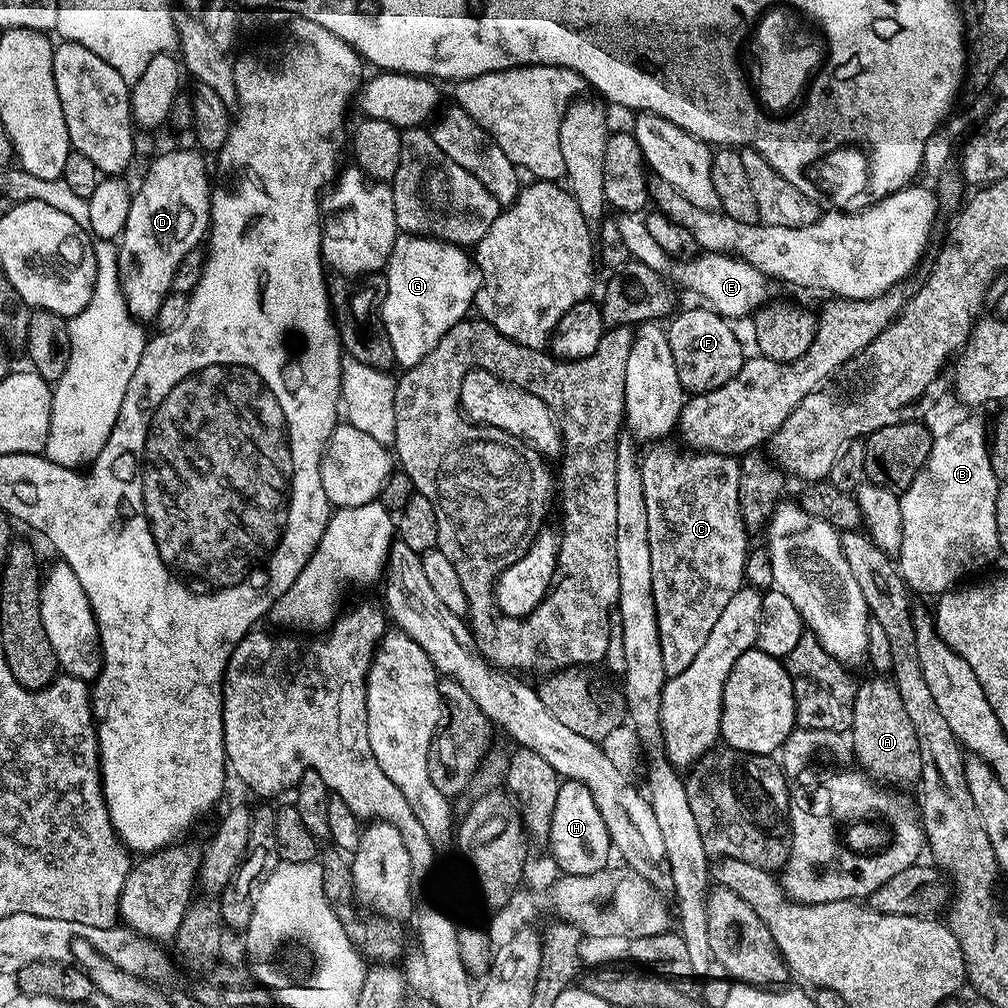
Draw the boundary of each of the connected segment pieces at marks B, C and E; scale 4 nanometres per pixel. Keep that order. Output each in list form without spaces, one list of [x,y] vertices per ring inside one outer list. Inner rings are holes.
[[[964,420],[954,425],[945,436],[937,435],[933,439],[930,458],[924,469],[900,496],[902,542],[898,549],[898,567],[901,578],[913,593],[925,592],[932,597],[943,594],[957,582],[968,578],[963,576],[986,567],[995,556],[1001,555],[996,513],[1001,483],[990,462],[990,436],[982,421]]]
[[[656,442],[639,461],[649,522],[650,567],[653,570],[653,600],[658,634],[667,677],[682,674],[694,662],[698,650],[710,638],[714,622],[734,594],[745,583],[745,568],[750,551],[750,533],[739,509],[738,478],[740,460],[718,451],[686,450],[679,452],[668,442]]]
[[[623,215],[618,222],[619,229],[622,233],[622,240],[626,244],[629,255],[642,265],[649,266],[650,270],[654,270],[662,277],[668,277],[673,283],[678,282],[680,285],[688,288],[692,292],[696,292],[702,296],[703,300],[712,310],[723,316],[725,319],[736,322],[738,318],[744,318],[748,314],[753,315],[767,300],[768,294],[768,278],[764,272],[754,267],[752,263],[748,263],[740,257],[729,253],[707,252],[701,253],[689,258],[682,258],[680,262],[673,262],[675,260],[673,255],[663,250],[658,242],[651,237],[647,230],[643,219],[632,217],[631,215]]]

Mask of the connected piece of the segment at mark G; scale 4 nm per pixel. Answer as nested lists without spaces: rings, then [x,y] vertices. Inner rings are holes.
[[[415,234],[397,235],[392,257],[388,259],[388,289],[380,306],[380,320],[384,323],[384,331],[388,333],[388,341],[394,350],[394,361],[397,365],[401,364],[401,369],[416,367],[418,362],[422,362],[422,358],[426,358],[426,354],[430,354],[430,350],[434,350],[434,346],[438,346],[446,330],[450,330],[459,320],[469,315],[482,277],[473,257],[464,252],[467,251],[463,247],[443,240]]]

